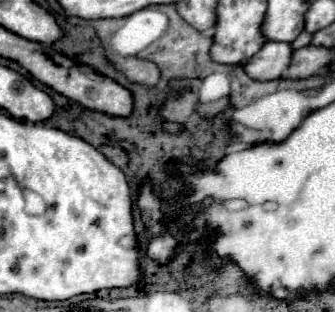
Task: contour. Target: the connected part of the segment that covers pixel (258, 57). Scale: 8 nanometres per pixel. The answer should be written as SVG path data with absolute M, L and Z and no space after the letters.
M268 41L250 61L244 65L246 73L258 81L272 81L286 75L294 49L290 43Z

